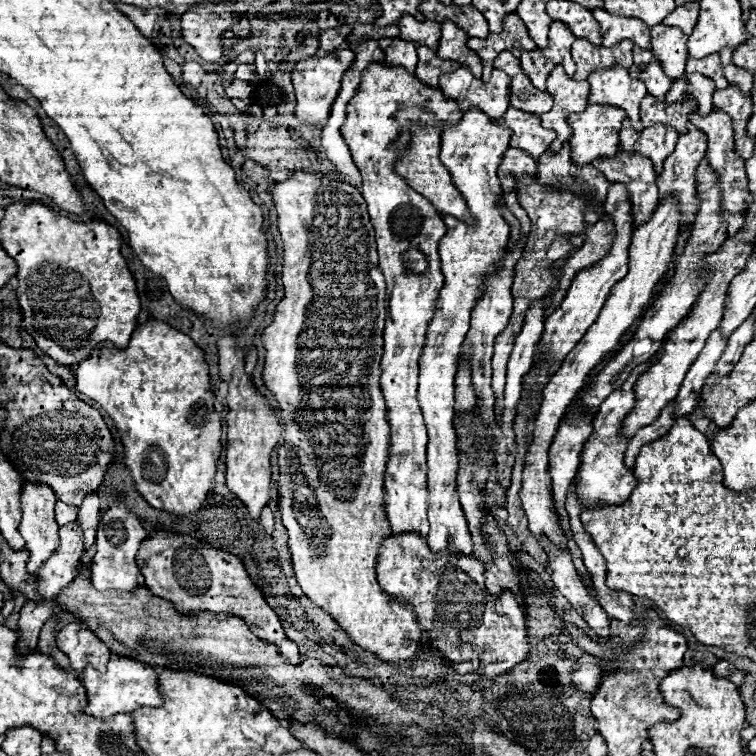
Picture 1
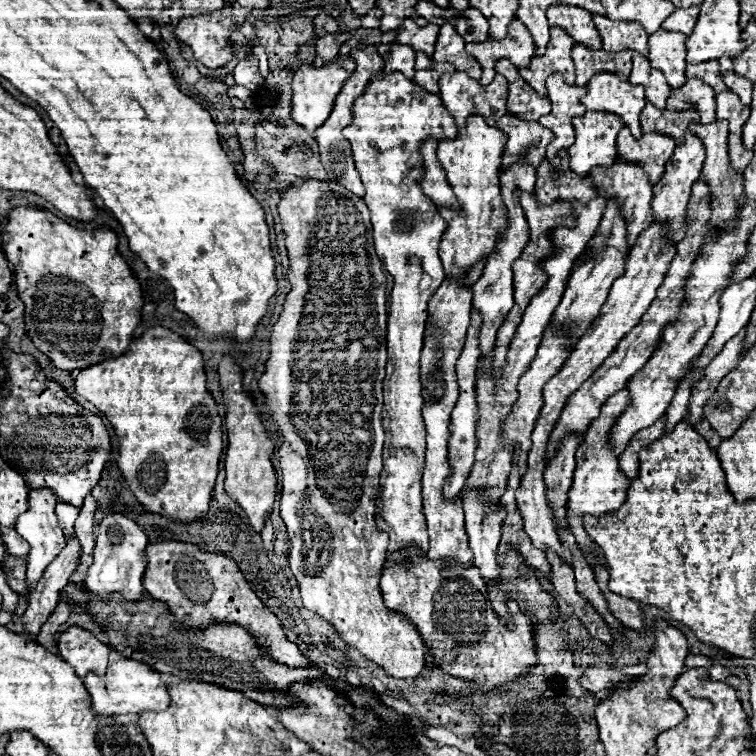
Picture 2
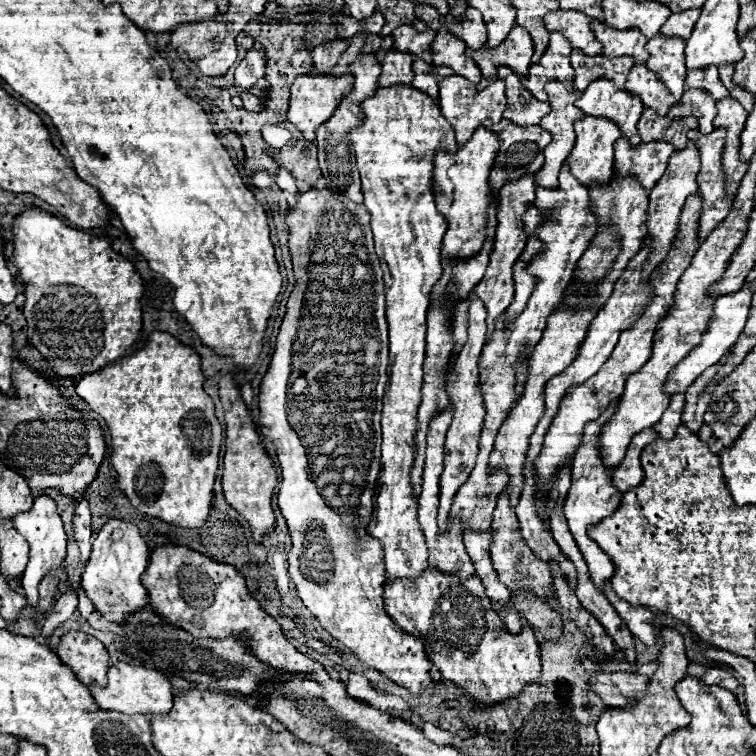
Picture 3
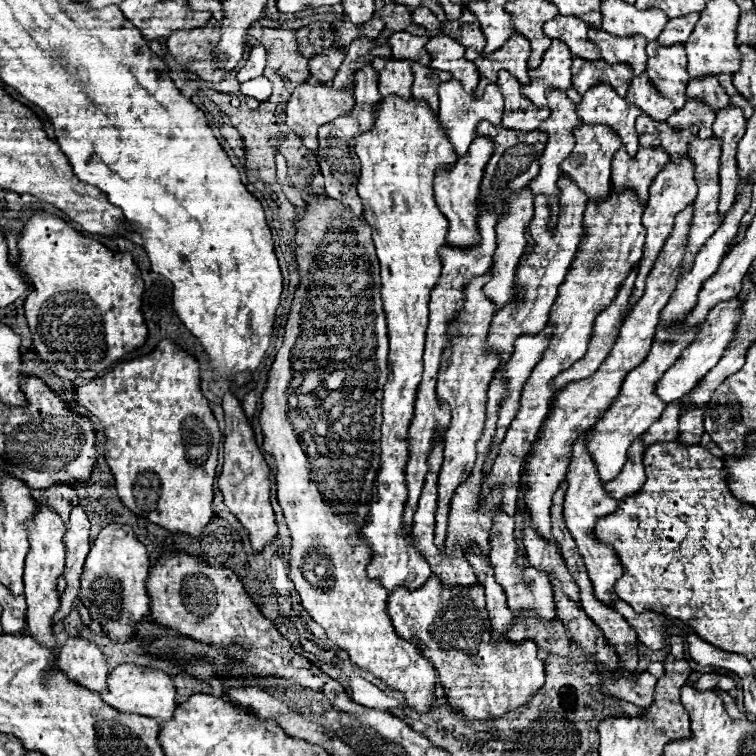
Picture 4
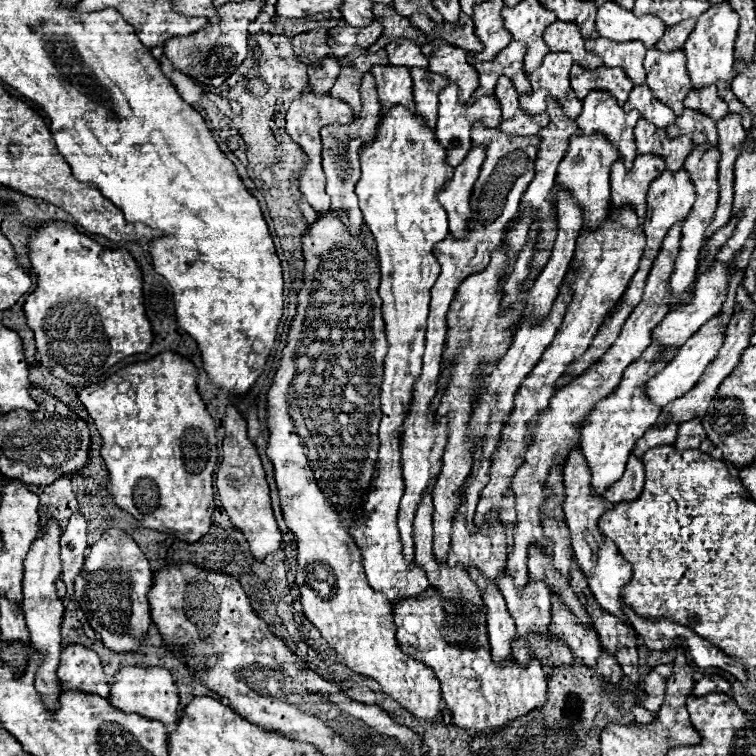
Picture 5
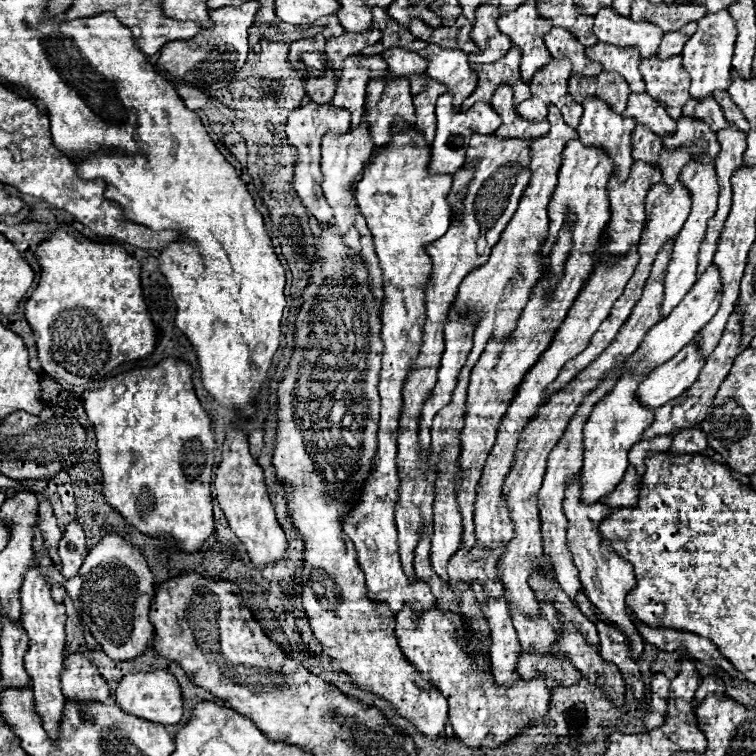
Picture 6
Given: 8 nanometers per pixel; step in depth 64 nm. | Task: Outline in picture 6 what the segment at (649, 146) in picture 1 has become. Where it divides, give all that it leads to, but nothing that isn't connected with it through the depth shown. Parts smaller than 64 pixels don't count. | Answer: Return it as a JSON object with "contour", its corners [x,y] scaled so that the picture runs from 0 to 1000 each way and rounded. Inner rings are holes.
{"contour":[[[844,212],[839,214],[836,220],[836,228],[831,233],[831,238],[820,241],[817,238],[817,230],[812,228],[807,241],[804,241],[804,262],[807,262],[807,294],[802,299],[804,310],[807,310],[807,320],[804,320],[804,331],[812,336],[812,339],[820,339],[820,336],[828,336],[833,331],[836,323],[841,323],[847,317],[847,307],[849,307],[849,299],[854,294],[854,283],[852,283],[852,262],[857,257],[857,249],[862,249],[868,241],[876,238],[876,228],[873,228],[873,220],[862,220],[852,212]]]}

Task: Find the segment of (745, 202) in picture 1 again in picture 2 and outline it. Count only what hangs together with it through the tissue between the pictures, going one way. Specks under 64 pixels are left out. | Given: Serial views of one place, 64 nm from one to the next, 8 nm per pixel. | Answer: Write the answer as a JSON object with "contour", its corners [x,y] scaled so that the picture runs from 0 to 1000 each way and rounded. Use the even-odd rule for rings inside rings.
{"contour":[[[944,159],[939,164],[926,164],[926,161],[915,161],[915,167],[910,167],[929,188],[934,196],[934,212],[931,212],[931,222],[929,230],[937,238],[937,246],[942,251],[942,296],[963,296],[963,302],[968,302],[971,296],[966,296],[968,291],[974,291],[974,283],[979,278],[979,272],[984,270],[984,233],[979,228],[974,228],[966,217],[966,206],[963,206],[963,159]]]}

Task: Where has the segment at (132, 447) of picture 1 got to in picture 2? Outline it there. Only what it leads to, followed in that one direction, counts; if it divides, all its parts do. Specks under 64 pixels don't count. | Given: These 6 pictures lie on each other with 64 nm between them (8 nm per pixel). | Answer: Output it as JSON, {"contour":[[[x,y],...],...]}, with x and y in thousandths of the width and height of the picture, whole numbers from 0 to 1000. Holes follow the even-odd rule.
{"contour":[[[201,431],[172,452],[167,468],[106,489],[101,497],[101,519],[148,558],[159,579],[156,619],[196,677],[230,688],[259,688],[275,677],[294,601],[294,556],[280,521],[272,516],[270,474],[251,452],[217,431]]]}

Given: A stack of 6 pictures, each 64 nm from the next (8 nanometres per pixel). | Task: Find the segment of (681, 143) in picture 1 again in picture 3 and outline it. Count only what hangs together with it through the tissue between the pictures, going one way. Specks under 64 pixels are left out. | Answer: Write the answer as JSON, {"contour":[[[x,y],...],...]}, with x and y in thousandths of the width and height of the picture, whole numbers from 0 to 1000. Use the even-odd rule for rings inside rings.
{"contour":[[[910,185],[910,193],[905,198],[894,198],[889,209],[884,212],[878,233],[868,241],[868,246],[860,251],[860,275],[857,275],[857,304],[862,312],[862,333],[857,339],[857,347],[852,349],[852,368],[860,365],[860,357],[865,357],[884,336],[889,328],[894,310],[897,310],[897,288],[902,280],[902,272],[910,259],[915,259],[923,249],[921,243],[921,230],[926,225],[926,204],[921,193]]]}

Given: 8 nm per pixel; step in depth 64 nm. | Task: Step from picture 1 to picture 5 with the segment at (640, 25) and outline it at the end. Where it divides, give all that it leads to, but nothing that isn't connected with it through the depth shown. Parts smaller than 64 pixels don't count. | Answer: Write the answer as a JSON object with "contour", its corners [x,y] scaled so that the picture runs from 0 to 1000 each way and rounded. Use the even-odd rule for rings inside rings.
{"contour":[[[778,50],[775,63],[791,74],[796,74],[799,87],[823,90],[839,111],[849,111],[854,106],[852,98],[852,71],[854,63],[847,53],[836,56],[810,56],[804,50]]]}

